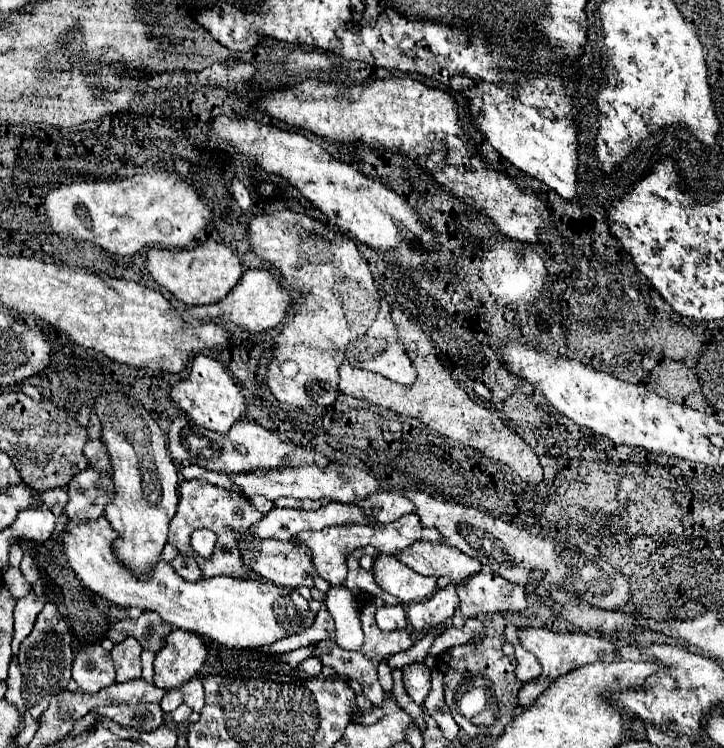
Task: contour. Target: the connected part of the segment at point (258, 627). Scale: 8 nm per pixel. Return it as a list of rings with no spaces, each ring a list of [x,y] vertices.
[[[102,516],[88,524],[72,522],[68,532],[60,536],[60,546],[68,556],[70,568],[84,582],[84,586],[116,606],[154,610],[172,626],[206,636],[234,650],[274,644],[276,640],[296,634],[314,622],[314,614],[308,610],[306,598],[302,598],[296,590],[286,590],[284,586],[274,586],[266,580],[214,576],[198,582],[186,582],[166,560],[154,566],[154,574],[150,574],[150,578],[134,578],[134,574],[130,574],[130,570],[126,570],[126,566],[114,558],[114,538],[118,538],[116,530],[112,530],[110,522]]]

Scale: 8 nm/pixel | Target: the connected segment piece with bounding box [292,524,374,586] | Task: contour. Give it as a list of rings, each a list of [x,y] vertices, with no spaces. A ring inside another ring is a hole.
[[[328,526],[326,530],[298,534],[292,542],[302,542],[310,548],[314,558],[314,568],[332,586],[342,586],[344,582],[344,562],[356,548],[368,546],[374,540],[372,526]]]

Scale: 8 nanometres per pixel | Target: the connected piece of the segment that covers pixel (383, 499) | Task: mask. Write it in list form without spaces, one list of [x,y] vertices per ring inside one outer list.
[[[384,490],[378,494],[370,494],[370,498],[364,498],[362,502],[354,502],[354,504],[360,506],[366,516],[372,516],[382,524],[390,524],[414,510],[412,502],[408,502],[404,496]]]

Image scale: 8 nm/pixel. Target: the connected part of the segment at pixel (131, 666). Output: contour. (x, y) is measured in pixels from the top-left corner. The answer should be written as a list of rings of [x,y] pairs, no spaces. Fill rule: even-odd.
[[[126,638],[112,648],[112,660],[116,666],[116,682],[128,682],[140,678],[140,652],[142,646],[134,638]]]

